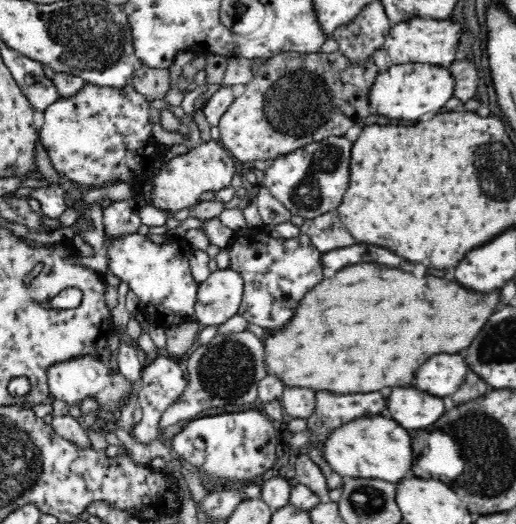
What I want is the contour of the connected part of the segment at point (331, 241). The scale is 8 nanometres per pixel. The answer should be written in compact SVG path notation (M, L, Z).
M327 212L312 219L305 219L300 232L306 234L313 246L322 253L333 248L343 248L355 244L355 238L341 224L341 218L335 212Z

